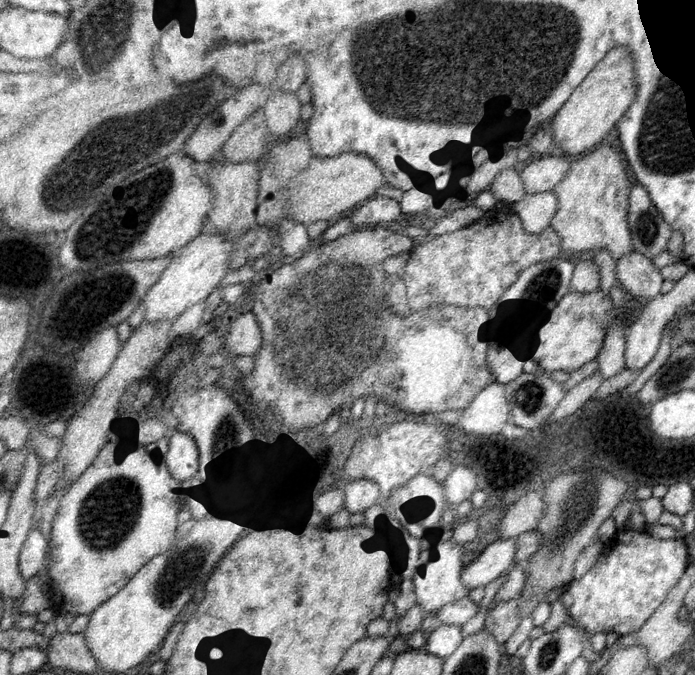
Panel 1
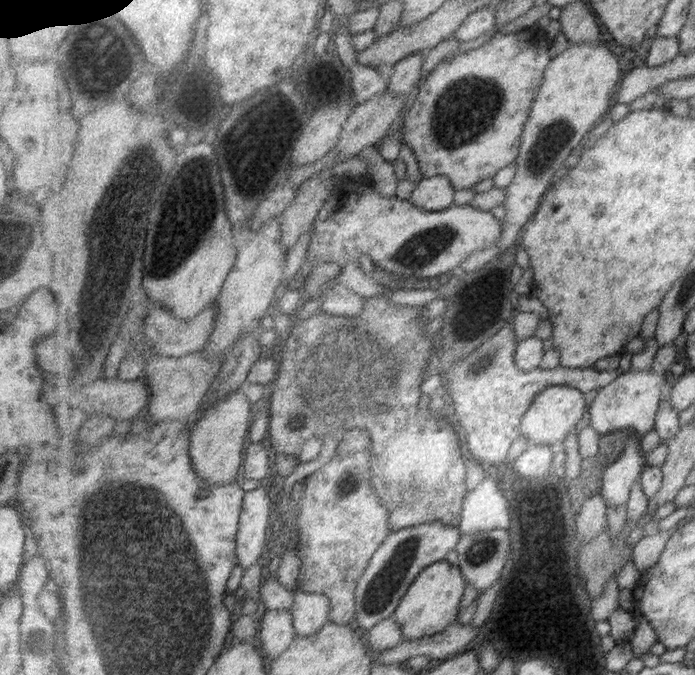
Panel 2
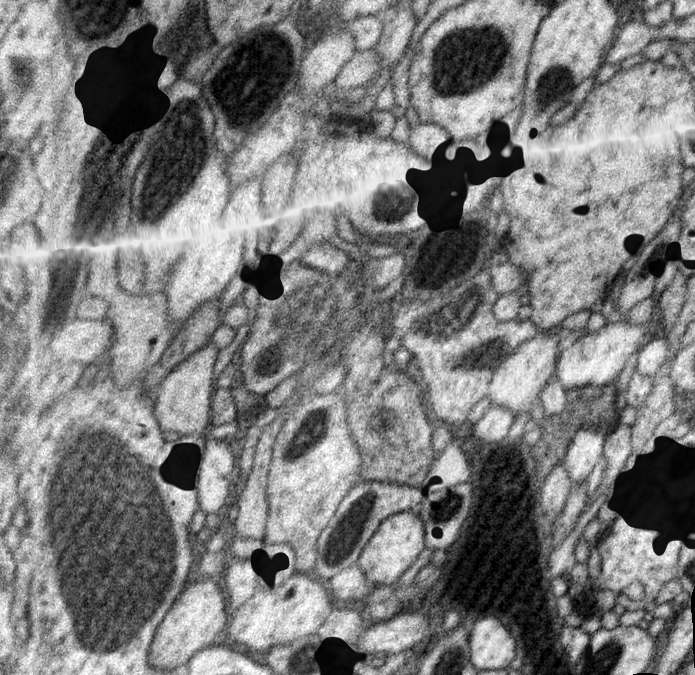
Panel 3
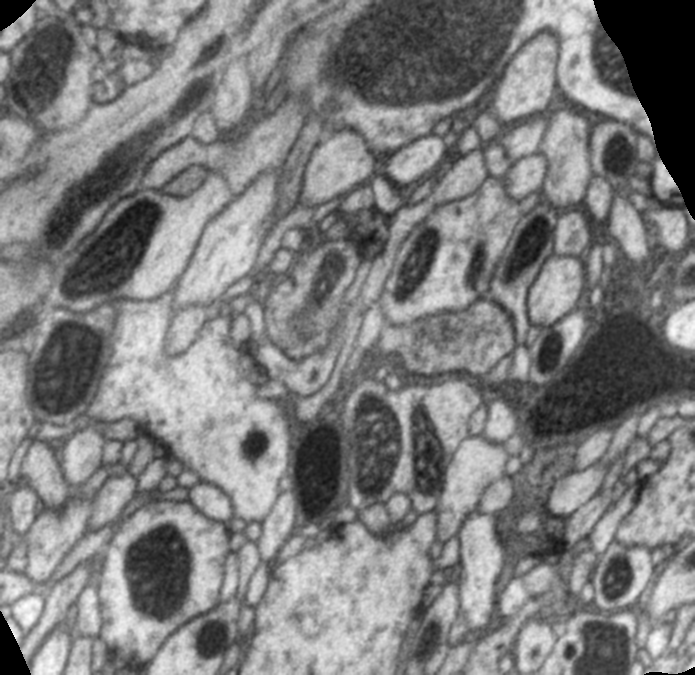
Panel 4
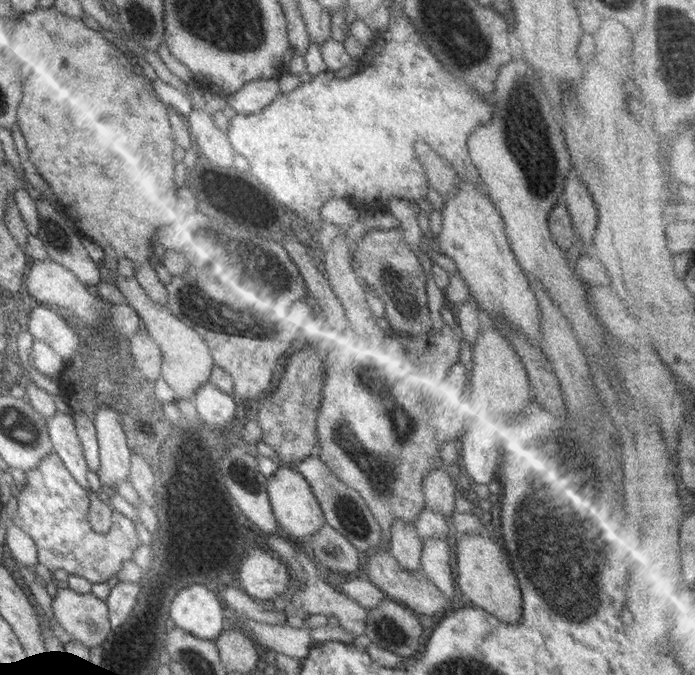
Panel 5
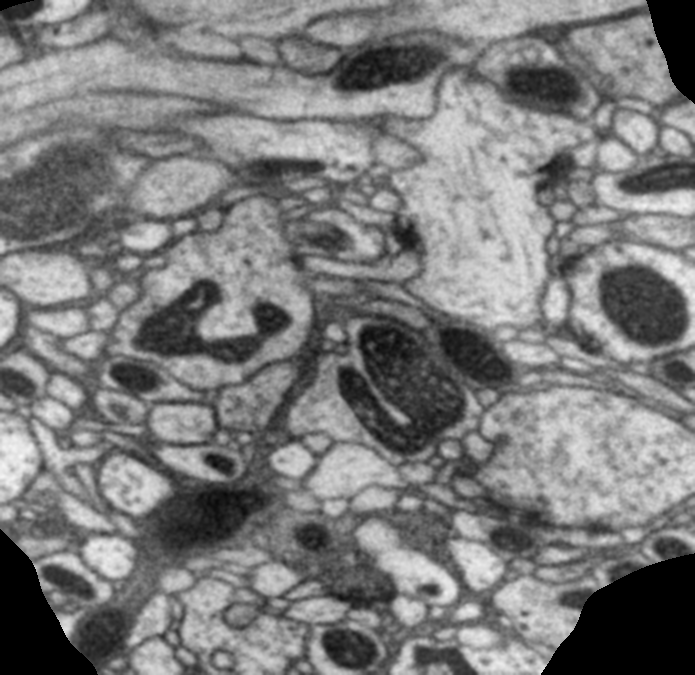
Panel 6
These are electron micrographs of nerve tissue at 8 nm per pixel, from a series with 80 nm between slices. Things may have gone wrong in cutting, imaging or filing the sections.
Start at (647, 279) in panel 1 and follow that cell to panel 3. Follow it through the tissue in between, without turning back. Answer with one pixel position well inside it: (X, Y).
(345, 627)

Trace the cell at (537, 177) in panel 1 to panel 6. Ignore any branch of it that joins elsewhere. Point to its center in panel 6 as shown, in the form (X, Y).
(64, 324)

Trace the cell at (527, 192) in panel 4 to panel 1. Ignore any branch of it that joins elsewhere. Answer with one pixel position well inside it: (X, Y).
(535, 210)

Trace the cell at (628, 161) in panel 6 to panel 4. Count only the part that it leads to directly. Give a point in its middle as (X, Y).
(83, 454)

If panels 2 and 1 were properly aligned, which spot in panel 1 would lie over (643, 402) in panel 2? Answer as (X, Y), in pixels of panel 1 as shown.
(442, 596)

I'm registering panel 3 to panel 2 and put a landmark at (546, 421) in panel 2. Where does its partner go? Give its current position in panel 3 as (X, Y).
(515, 376)

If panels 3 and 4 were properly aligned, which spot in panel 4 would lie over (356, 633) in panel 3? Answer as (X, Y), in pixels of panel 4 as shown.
(617, 217)

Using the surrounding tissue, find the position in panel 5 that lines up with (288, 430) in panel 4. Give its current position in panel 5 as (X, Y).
(287, 196)

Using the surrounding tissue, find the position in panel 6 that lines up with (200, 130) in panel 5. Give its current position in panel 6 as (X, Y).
(545, 361)

